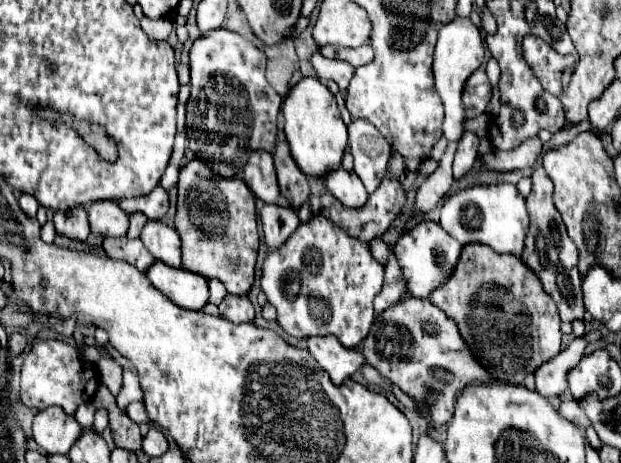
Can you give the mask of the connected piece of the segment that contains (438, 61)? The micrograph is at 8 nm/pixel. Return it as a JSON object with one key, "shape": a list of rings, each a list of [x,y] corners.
{"shape":[[[453,19],[439,31],[439,41],[435,49],[435,63],[433,63],[433,73],[435,73],[435,89],[439,91],[443,105],[445,105],[445,121],[443,121],[443,135],[449,141],[459,141],[463,137],[463,123],[465,123],[465,107],[461,103],[461,91],[465,87],[465,81],[469,75],[481,67],[483,63],[483,39],[479,35],[479,29],[471,23],[471,19]]]}

